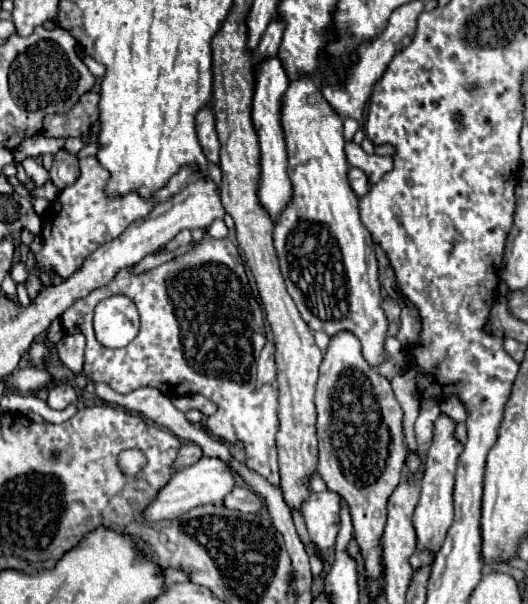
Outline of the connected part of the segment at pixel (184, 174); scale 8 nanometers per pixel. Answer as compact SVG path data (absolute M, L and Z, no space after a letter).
M85 157L81 159L81 175L79 179L65 187L59 197L57 197L57 207L55 201L51 203L51 207L47 209L47 213L41 217L43 227L41 227L41 239L43 239L43 249L35 255L37 257L37 265L41 269L41 281L49 283L49 275L43 273L45 267L53 267L55 276L68 278L71 276L85 261L85 259L102 244L112 241L125 231L125 227L133 221L137 221L139 217L145 217L151 213L151 209L157 203L167 201L171 195L175 195L183 183L189 181L191 177L191 169L183 167L175 177L171 177L169 185L163 187L153 199L145 201L141 197L137 197L135 193L121 197L121 199L109 199L105 195L105 183L109 179L109 173L105 169L101 169L101 165L97 163L95 157Z

